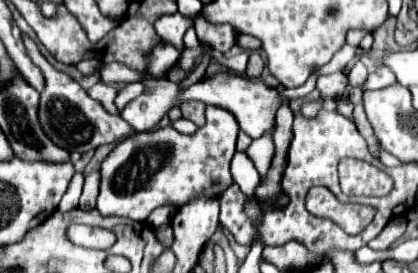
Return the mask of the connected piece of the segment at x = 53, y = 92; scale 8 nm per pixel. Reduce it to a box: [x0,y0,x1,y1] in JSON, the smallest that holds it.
[23,33,131,153]

